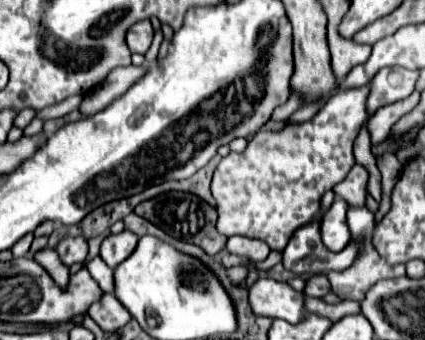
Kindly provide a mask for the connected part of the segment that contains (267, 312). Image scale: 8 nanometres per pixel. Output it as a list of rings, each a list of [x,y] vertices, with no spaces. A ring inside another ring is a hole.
[[[262,278],[250,288],[250,306],[258,316],[282,318],[290,324],[300,324],[308,316],[308,310],[306,310],[306,304],[304,304],[304,292],[296,292],[290,284],[276,282],[276,280],[270,280],[270,278]]]

